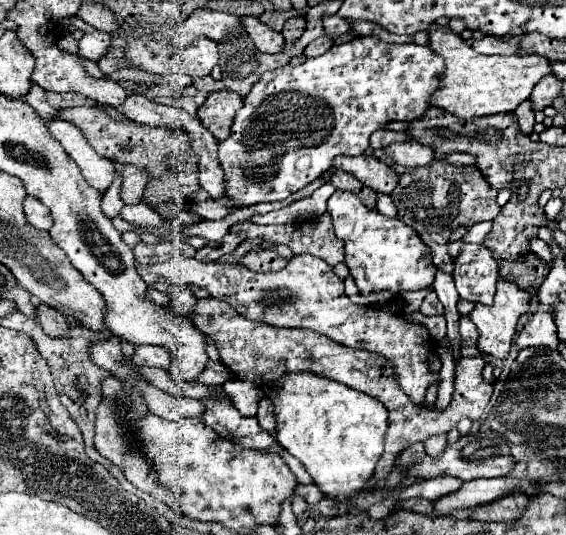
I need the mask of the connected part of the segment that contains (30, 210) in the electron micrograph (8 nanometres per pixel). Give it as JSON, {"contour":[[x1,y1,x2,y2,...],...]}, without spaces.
{"contour":[[26,197,24,203,24,211,26,211,26,219,32,227,40,229,40,231,50,231,52,225,52,215,50,209,46,209,46,205,42,205,38,199,34,197]]}

